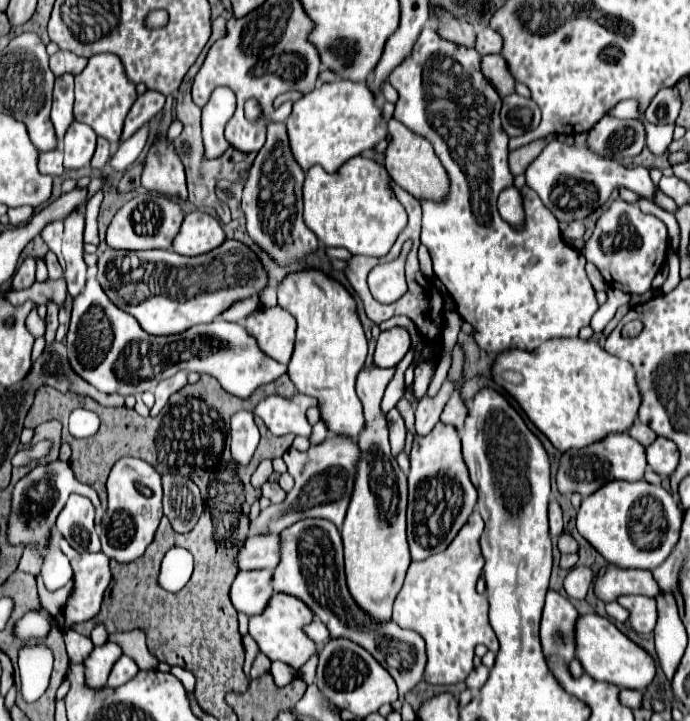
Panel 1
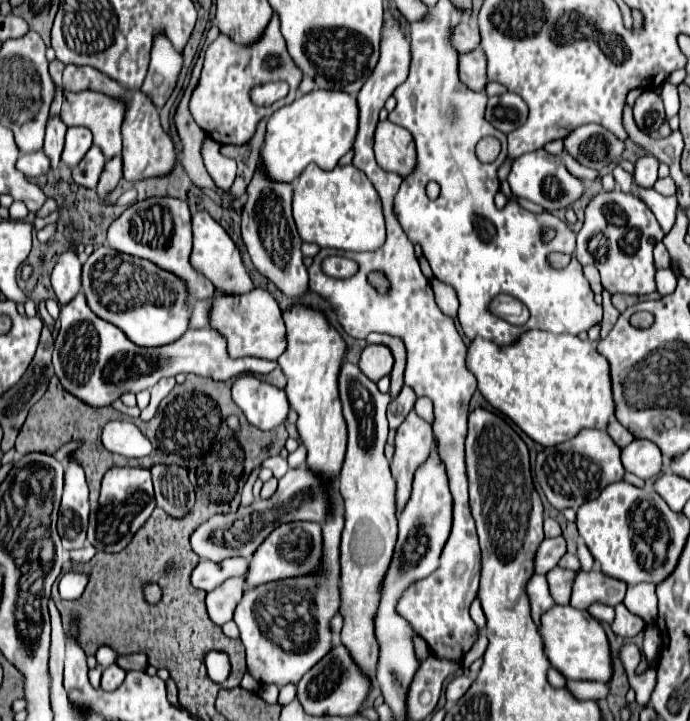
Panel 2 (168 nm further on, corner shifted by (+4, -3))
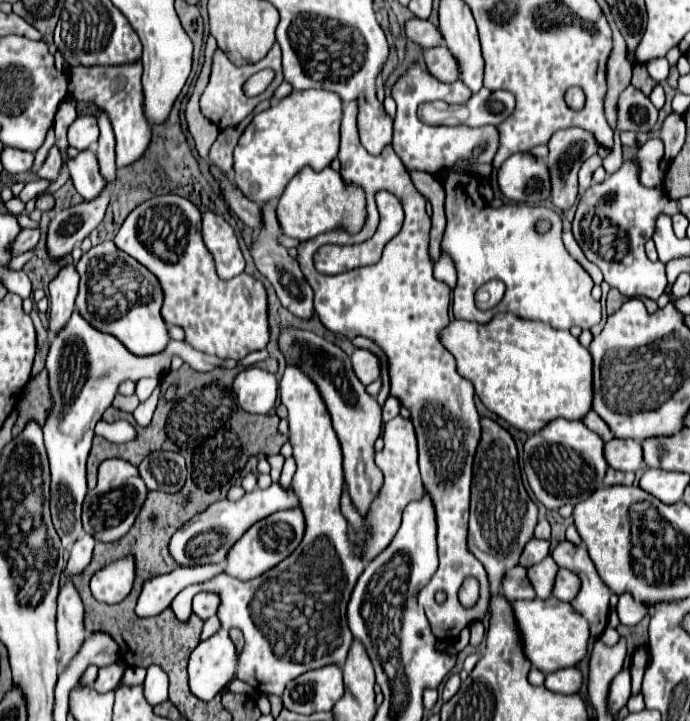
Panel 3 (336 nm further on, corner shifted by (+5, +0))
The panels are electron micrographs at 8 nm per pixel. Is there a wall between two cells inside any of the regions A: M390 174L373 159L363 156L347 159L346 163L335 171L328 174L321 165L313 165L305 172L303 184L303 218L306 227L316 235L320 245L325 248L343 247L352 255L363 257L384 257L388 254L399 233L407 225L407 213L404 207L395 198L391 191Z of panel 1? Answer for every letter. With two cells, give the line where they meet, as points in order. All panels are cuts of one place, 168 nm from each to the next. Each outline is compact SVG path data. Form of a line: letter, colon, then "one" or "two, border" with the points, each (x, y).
A: one

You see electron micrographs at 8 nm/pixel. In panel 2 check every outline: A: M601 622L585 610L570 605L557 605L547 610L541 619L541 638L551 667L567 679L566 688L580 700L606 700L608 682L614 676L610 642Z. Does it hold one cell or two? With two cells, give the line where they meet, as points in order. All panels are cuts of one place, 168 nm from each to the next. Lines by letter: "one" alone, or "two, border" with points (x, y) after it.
A: two, border (567, 680), (602, 681), (607, 685)

